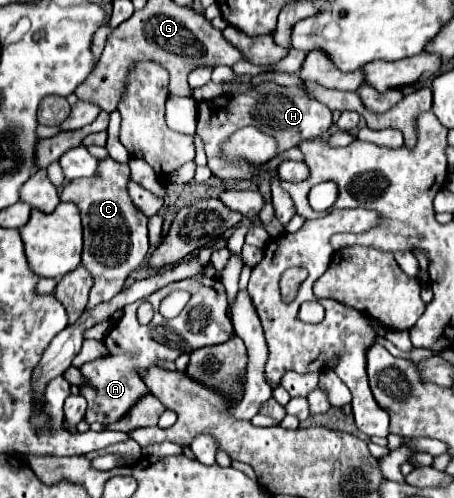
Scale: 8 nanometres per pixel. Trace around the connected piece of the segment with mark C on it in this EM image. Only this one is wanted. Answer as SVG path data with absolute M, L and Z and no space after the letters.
M110 156L100 160L98 174L94 178L76 178L68 182L62 190L62 202L72 202L78 206L84 228L84 252L82 264L94 276L94 288L90 290L88 310L114 298L128 278L130 272L140 268L148 256L148 218L132 204L126 184L130 180L128 164L120 164Z

